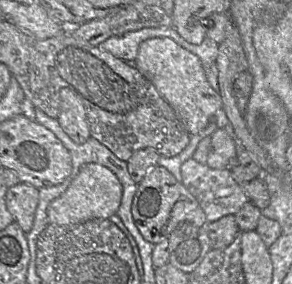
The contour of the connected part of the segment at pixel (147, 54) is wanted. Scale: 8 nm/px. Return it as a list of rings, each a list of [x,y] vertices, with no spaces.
[[[168,37],[143,41],[139,46],[134,67],[154,85],[191,136],[205,129],[210,118],[222,108],[221,95],[209,84],[200,59]]]

